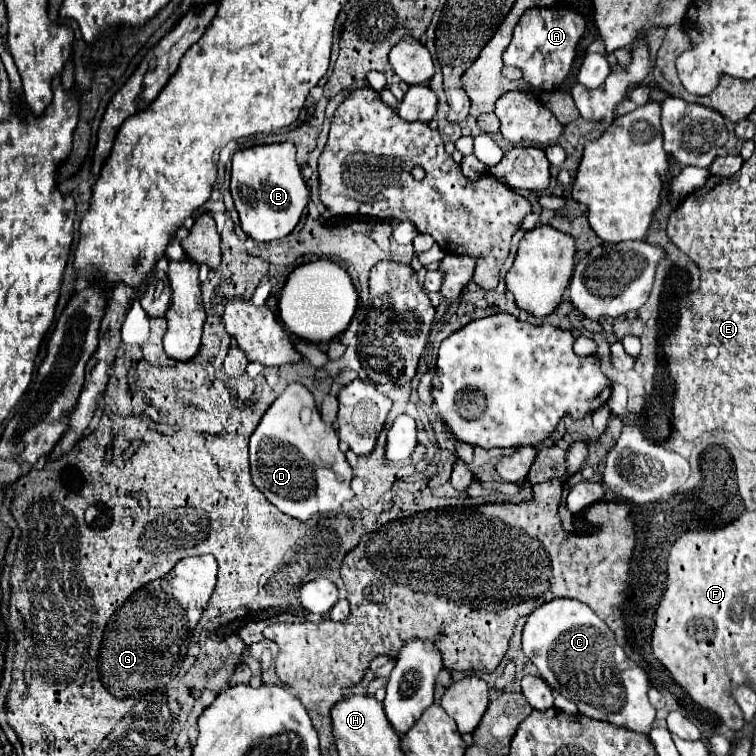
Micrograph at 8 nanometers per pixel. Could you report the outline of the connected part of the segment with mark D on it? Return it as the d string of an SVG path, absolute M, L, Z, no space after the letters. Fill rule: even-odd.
M289 384L269 406L251 434L249 458L253 484L291 518L309 520L315 514L337 511L353 498L349 488L353 470L339 450L337 432L321 418L313 394L303 384Z

